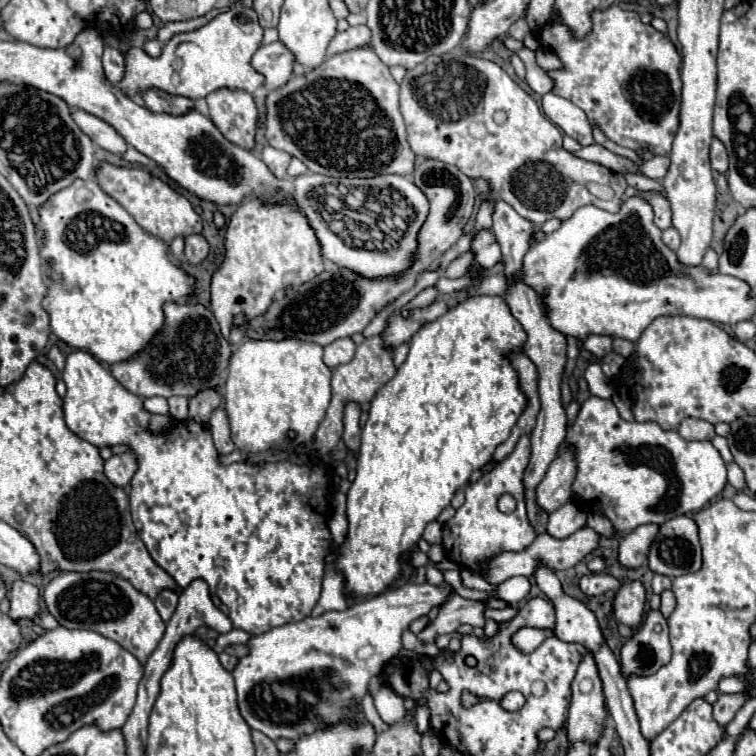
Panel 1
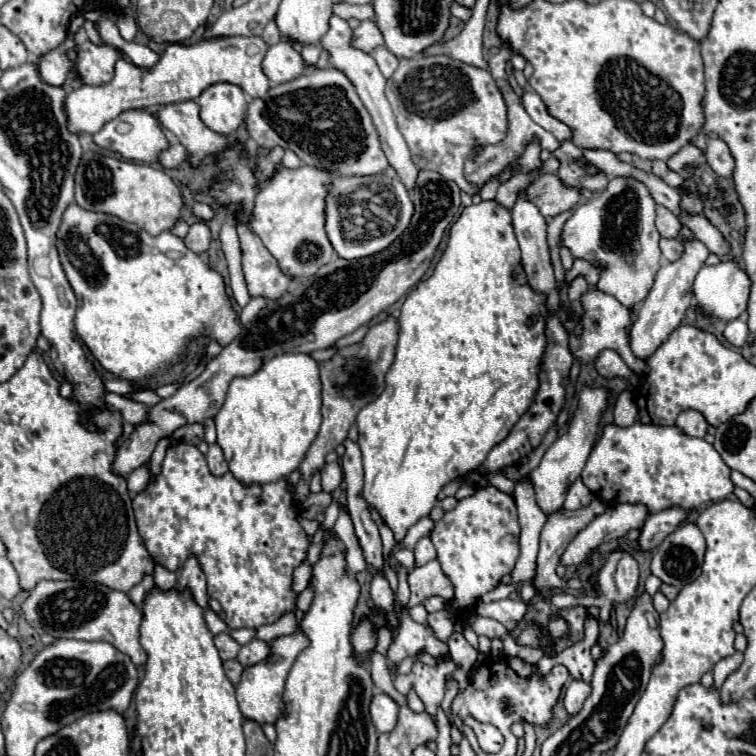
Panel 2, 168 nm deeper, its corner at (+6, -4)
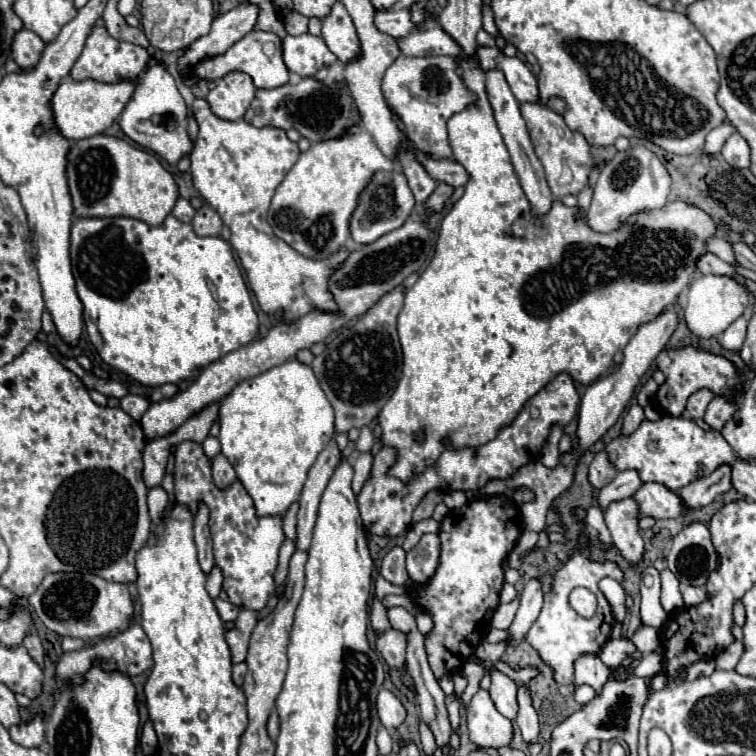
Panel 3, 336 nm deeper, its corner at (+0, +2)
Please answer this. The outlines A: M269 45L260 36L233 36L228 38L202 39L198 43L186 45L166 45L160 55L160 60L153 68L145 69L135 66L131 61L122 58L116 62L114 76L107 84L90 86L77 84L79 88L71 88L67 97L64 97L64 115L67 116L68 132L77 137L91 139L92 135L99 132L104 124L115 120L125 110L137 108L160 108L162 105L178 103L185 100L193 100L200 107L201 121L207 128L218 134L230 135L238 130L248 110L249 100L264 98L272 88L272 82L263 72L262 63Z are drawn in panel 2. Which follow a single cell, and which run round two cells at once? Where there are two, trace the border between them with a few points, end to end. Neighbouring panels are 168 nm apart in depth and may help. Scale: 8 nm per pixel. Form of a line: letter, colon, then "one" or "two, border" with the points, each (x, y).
A: two, border (249, 99), (238, 85), (228, 81), (221, 81), (209, 85), (195, 100)

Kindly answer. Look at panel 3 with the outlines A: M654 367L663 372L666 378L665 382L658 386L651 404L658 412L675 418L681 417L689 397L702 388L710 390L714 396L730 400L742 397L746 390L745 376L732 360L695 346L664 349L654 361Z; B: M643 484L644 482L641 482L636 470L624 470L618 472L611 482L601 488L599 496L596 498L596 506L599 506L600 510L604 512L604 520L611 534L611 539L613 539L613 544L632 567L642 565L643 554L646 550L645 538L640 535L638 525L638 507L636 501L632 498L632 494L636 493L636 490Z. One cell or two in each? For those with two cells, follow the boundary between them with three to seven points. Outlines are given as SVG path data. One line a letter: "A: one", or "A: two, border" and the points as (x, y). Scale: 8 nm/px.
A: one
B: two, border (631, 497), (624, 497), (619, 501), (614, 501), (604, 512)

